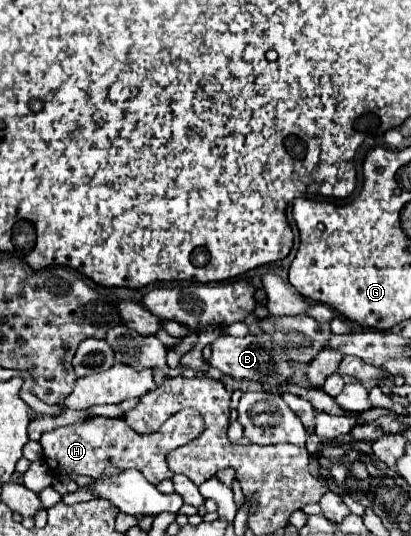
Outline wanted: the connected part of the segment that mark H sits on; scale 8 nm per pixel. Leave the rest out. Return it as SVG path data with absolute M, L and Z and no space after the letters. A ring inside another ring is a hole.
M184 408L172 418L168 418L168 422L162 424L160 430L150 436L134 432L122 418L94 416L84 422L76 422L72 426L60 426L44 432L40 438L40 444L42 444L44 462L56 474L66 474L70 478L88 476L98 480L106 474L108 464L112 464L118 470L134 468L142 472L150 484L158 484L174 476L174 472L170 472L166 464L168 452L178 446L190 444L194 438L198 438L198 434L202 434L202 430L204 430L202 414L198 414L198 410L194 408Z

